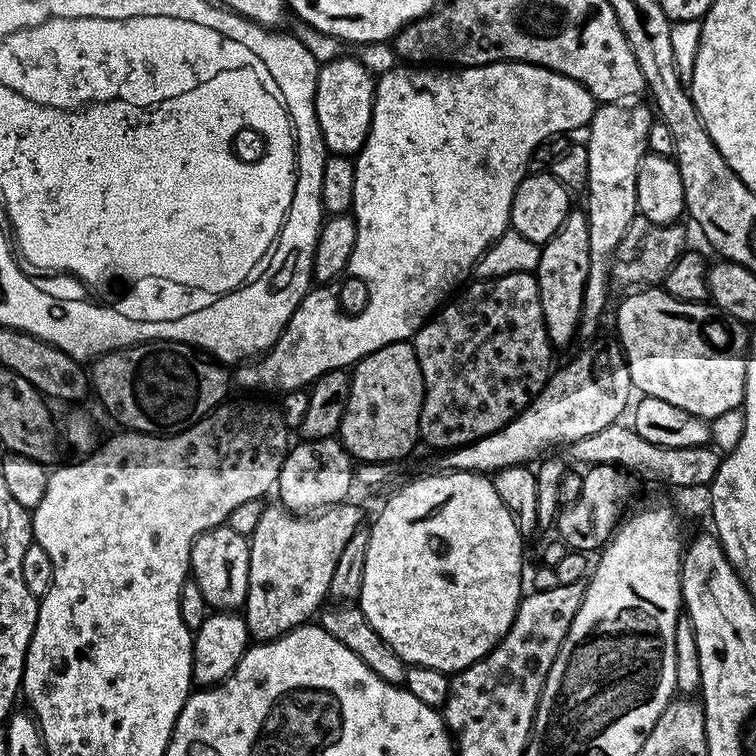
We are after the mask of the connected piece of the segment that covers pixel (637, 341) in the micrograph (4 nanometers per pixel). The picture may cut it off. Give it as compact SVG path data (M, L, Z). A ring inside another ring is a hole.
M648 286L643 290L632 290L628 297L616 308L616 332L618 343L624 349L624 357L628 360L628 369L632 379L632 387L637 393L653 396L662 402L670 402L670 406L678 406L695 416L701 416L702 419L712 422L715 416L724 416L727 412L732 412L741 407L744 402L744 383L746 382L746 366L748 365L748 337L749 329L741 320L735 320L730 314L726 314L721 308L717 308L708 302L697 302L695 300L679 300L669 296L660 286Z

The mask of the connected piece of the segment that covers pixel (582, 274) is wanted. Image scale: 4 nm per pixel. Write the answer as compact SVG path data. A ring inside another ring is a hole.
M569 211L568 216L562 222L548 243L540 249L540 261L534 273L540 291L542 302L542 314L546 322L546 334L548 341L554 346L568 344L572 339L577 339L580 331L580 315L582 314L582 302L584 301L584 287L590 270L590 234L588 233L588 217L583 211Z

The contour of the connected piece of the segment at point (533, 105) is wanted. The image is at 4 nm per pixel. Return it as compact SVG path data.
M497 62L480 64L476 68L397 66L388 72L379 73L376 80L376 97L372 107L372 121L368 137L354 160L356 165L354 170L354 202L350 213L356 219L358 238L354 238L354 254L350 254L347 275L364 283L360 288L361 294L364 295L364 305L357 312L347 312L344 309L343 283L333 282L313 287L304 295L302 302L294 310L294 314L288 319L284 333L277 338L276 343L255 362L248 362L237 367L240 369L234 372L235 383L237 380L244 388L273 388L277 394L292 392L296 388L307 389L315 384L317 378L322 374L332 372L335 368L347 369L349 366L355 365L356 361L363 356L368 356L382 346L411 341L417 330L427 324L437 309L453 295L451 292L455 290L456 283L471 268L473 271L477 267L480 257L484 255L484 249L489 248L499 236L503 236L505 232L509 231L512 199L516 193L516 187L529 171L532 151L546 138L572 134L575 128L581 127L580 129L583 129L591 124L597 107L597 100L578 82L574 82L568 76L552 72L548 68L539 68L536 64Z

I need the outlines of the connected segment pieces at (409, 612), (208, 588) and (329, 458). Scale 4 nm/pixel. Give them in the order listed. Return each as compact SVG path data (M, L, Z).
M440 472L436 476L420 476L409 482L405 488L400 488L384 504L384 509L376 516L372 528L368 532L366 546L366 566L362 570L362 590L358 606L362 614L382 634L382 638L409 666L426 666L439 672L455 674L469 668L487 654L494 645L510 630L514 622L514 614L522 599L520 579L524 576L524 544L520 527L514 522L510 510L502 502L498 490L494 490L491 479L479 472Z
M221 526L203 532L192 547L191 579L196 581L202 598L206 598L209 609L236 610L241 607L248 593L250 574L249 537L238 534L233 528Z
M336 436L317 440L301 439L299 443L289 447L288 456L282 462L282 470L276 479L276 488L280 492L279 503L298 516L319 514L333 504L345 503L354 489L354 460L344 445Z

